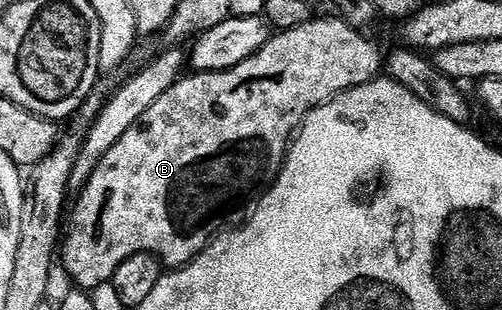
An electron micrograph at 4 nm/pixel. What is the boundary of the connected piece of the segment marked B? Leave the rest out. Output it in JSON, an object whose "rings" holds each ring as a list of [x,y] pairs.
{"rings":[[[313,17],[306,25],[273,34],[268,43],[262,45],[258,53],[254,53],[254,57],[242,61],[242,65],[234,65],[234,69],[188,73],[173,87],[166,89],[166,93],[162,93],[162,97],[158,97],[158,101],[154,101],[154,105],[150,105],[150,109],[146,109],[146,113],[142,113],[142,117],[134,121],[126,137],[122,137],[122,141],[118,141],[118,145],[114,145],[114,149],[110,149],[110,153],[106,153],[106,157],[98,161],[94,173],[75,196],[76,204],[73,207],[71,204],[70,214],[66,219],[66,230],[62,235],[62,257],[64,253],[64,267],[68,270],[69,277],[80,286],[77,288],[91,289],[109,282],[118,265],[122,265],[122,261],[138,253],[156,256],[168,269],[185,267],[195,255],[203,253],[204,248],[220,234],[222,229],[235,229],[241,226],[245,222],[246,212],[257,202],[261,192],[271,187],[272,182],[280,176],[284,161],[288,157],[289,146],[298,128],[307,119],[308,113],[316,107],[321,107],[323,103],[329,103],[336,96],[351,91],[354,87],[366,85],[381,74],[386,63],[385,56],[383,54],[380,56],[379,45],[364,35],[367,34],[363,30],[350,26],[339,17],[333,19]]]}

